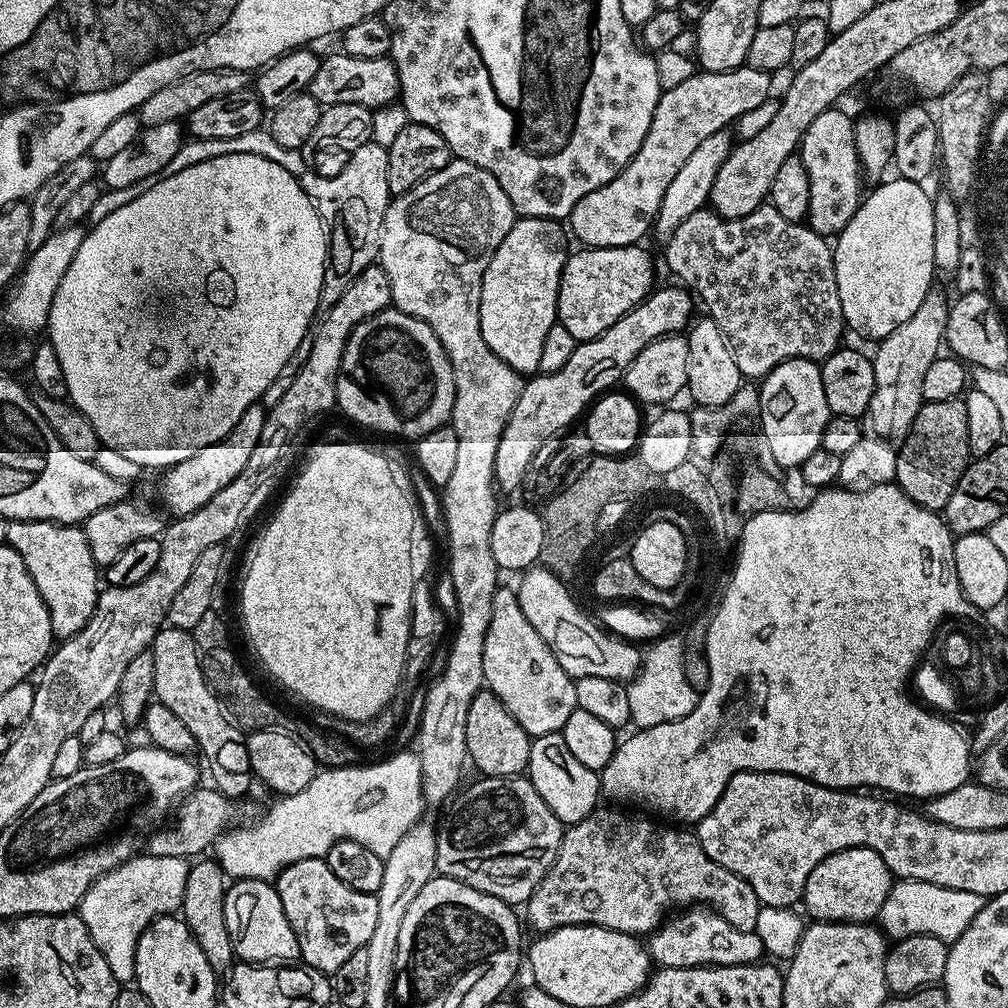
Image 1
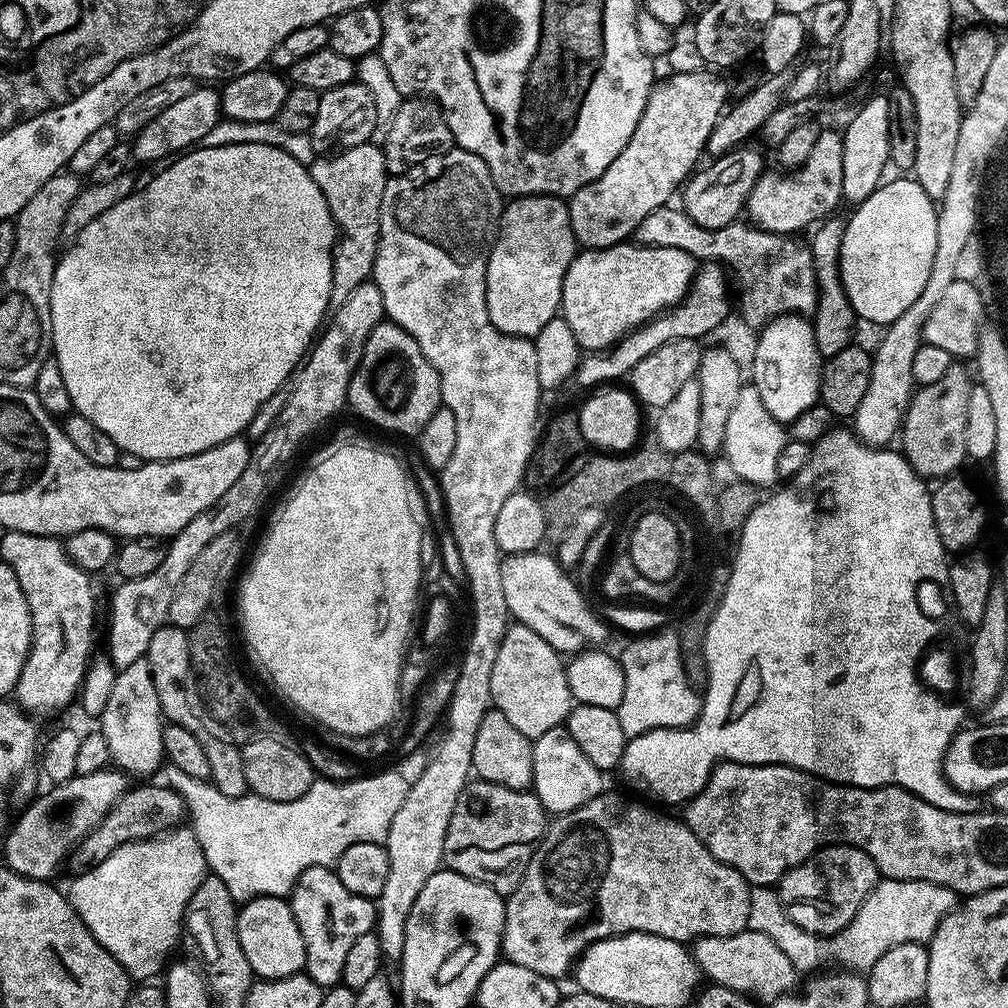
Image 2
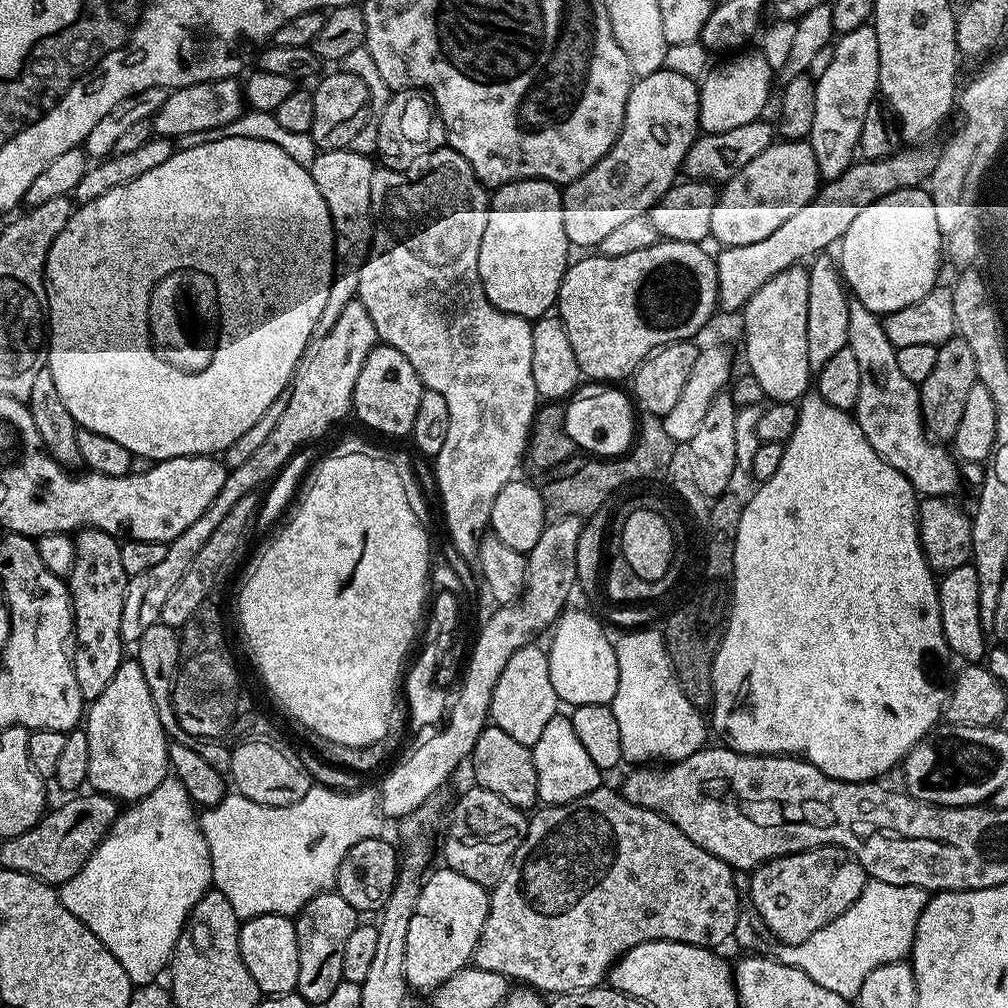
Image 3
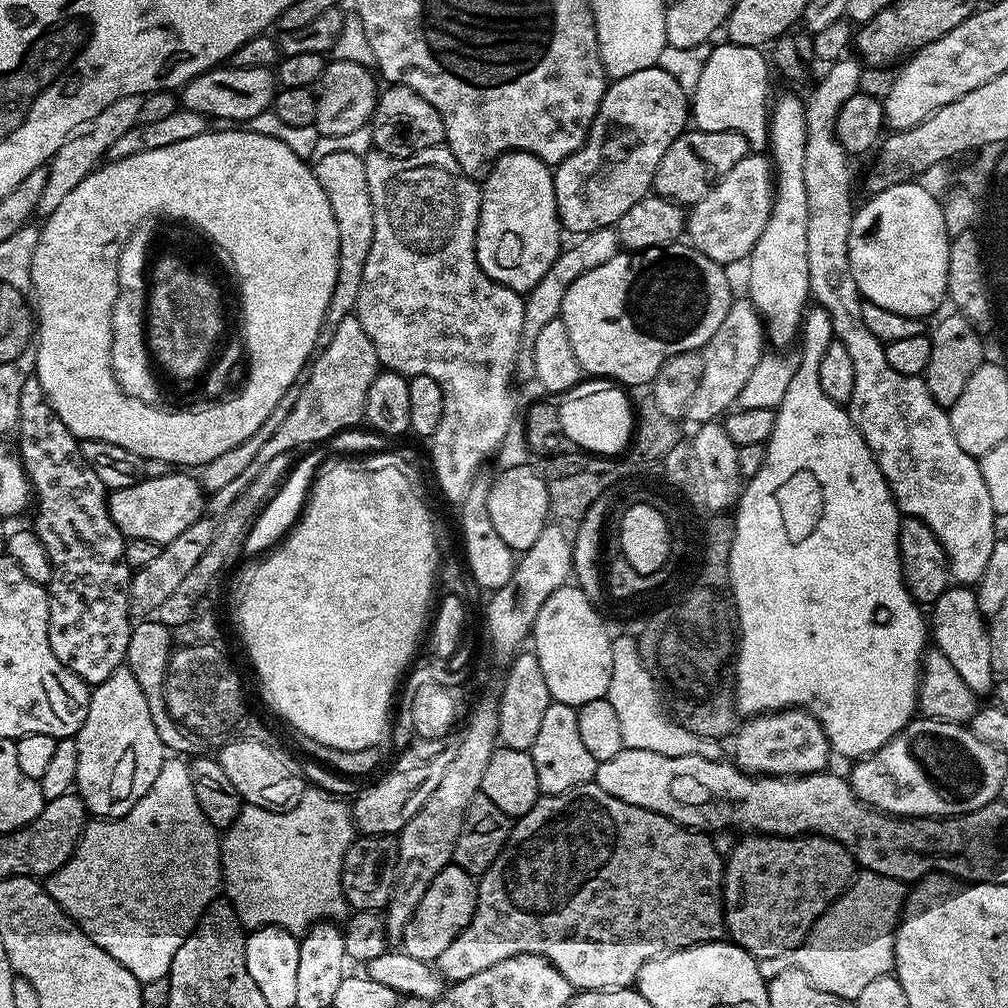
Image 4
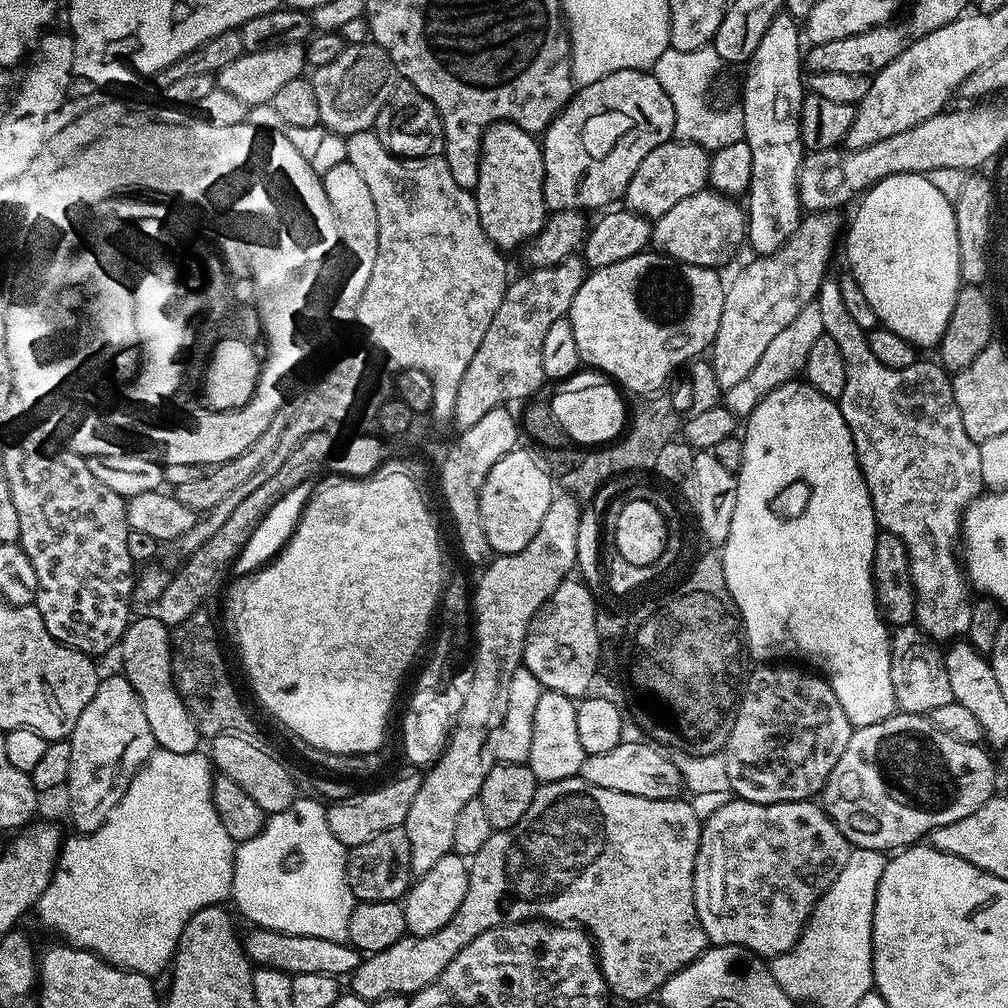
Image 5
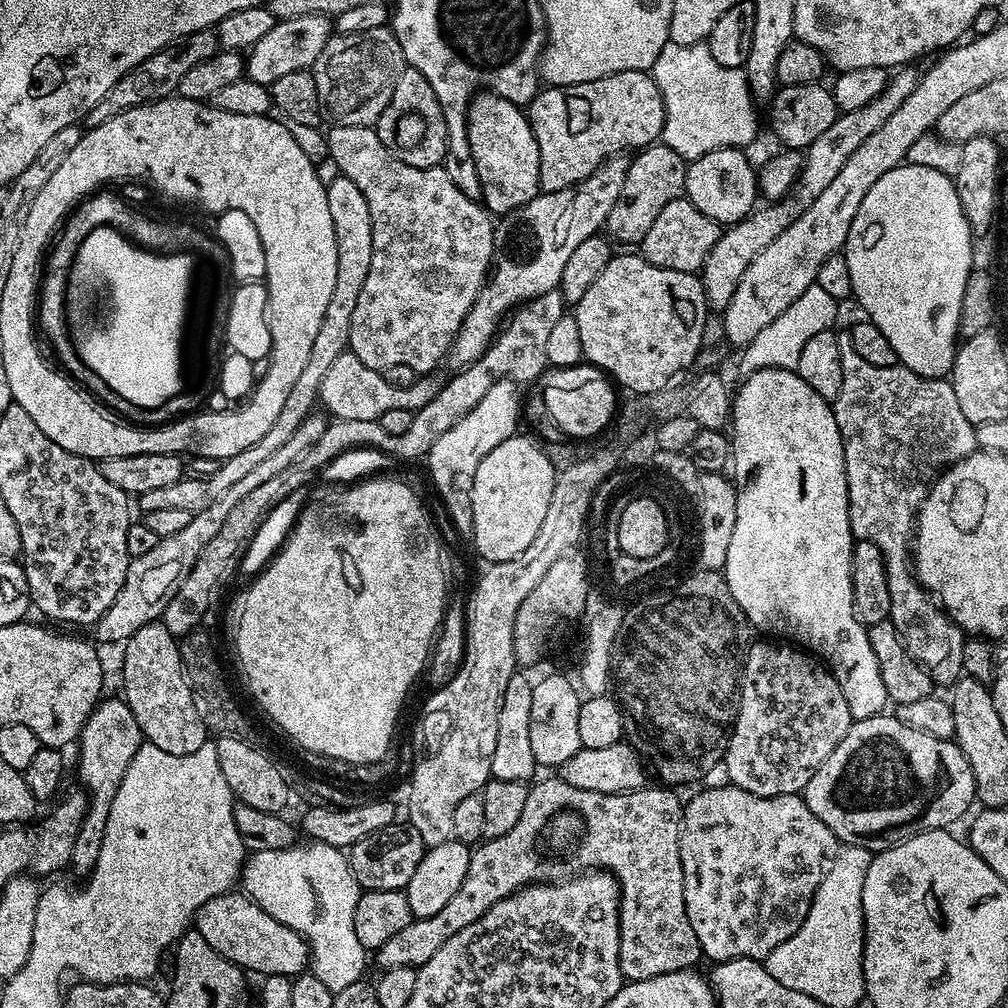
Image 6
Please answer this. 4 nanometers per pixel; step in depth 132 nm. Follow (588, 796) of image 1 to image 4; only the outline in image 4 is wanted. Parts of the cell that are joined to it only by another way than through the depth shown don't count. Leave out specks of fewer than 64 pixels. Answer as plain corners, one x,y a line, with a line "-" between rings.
549,703
542,726
538,726
538,738
531,746
532,761
538,774
538,786
545,796
557,796
571,788
589,783
595,777
597,760
578,734
576,708
571,704

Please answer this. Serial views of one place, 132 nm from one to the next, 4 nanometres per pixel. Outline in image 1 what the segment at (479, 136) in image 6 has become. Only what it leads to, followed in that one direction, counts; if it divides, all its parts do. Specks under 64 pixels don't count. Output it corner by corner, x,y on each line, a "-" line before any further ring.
522,216
510,226
510,234
502,238
502,246
494,250
494,258
486,266
480,295
482,338
515,372
540,372
546,333
558,322
556,303
564,263
570,255
568,240
569,233
561,221

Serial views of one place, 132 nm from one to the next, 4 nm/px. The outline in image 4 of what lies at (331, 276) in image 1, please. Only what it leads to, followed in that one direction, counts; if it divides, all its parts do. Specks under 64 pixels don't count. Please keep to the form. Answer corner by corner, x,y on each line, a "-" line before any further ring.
346,152
329,154
314,164
314,171
338,226
338,278
334,282
334,294
330,294
330,306
322,322
322,330
316,336
317,345
323,346
333,340
338,322
353,315
358,290
362,286
362,270
370,255
370,242
374,242
374,206
370,202
364,156

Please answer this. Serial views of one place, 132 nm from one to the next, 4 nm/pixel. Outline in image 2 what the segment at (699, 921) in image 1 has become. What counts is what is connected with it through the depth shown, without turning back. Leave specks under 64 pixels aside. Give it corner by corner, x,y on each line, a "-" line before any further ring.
745,930
733,936
701,936
691,945
690,951
701,973
707,979
709,976
712,984
743,992
757,1001
777,1000
797,987
796,967
786,954
782,954
782,950
778,950
778,946
774,946
772,939
761,932

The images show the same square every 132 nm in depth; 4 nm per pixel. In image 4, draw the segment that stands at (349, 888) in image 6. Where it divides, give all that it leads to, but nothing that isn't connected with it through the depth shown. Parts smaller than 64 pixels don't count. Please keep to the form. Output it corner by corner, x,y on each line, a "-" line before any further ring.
319,790
305,791
302,802
298,802
298,806
294,806
289,812
271,812
270,810
262,810
251,806
241,807
240,817
232,823
231,828
223,833
220,846
220,867
222,869
222,880
226,885
226,892
228,888
229,897
227,896
227,899
232,907
235,908
241,924
249,929
263,928
265,924
272,924
276,928
285,928
287,932
300,934
314,924
327,921
329,918
336,918
332,916
341,915
340,917
343,917
346,912
346,905
344,903
344,891
340,885
340,871
342,870
342,862
344,861
346,850
352,844
353,839
354,825
349,805
343,799
330,795
329,792

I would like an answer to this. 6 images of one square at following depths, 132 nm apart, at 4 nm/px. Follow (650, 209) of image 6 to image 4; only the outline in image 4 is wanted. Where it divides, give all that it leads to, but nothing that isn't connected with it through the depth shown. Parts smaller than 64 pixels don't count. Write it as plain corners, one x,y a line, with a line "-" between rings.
725,126
714,128
713,132
685,130
678,138
674,138
674,142
670,142
670,150
662,154
662,162
658,162
658,170
652,179
655,195
681,206
696,204
706,198
712,187
726,174
730,174
730,170
734,170
744,156
749,155
749,144
742,133

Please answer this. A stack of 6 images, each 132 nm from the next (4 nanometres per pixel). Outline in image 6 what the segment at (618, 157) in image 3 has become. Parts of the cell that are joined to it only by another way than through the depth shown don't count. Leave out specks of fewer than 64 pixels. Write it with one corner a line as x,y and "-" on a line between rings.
634,70
594,82
545,87
527,105
526,115
538,142
541,192
557,192
582,182
610,157
657,143
664,131
664,103
656,80
648,72

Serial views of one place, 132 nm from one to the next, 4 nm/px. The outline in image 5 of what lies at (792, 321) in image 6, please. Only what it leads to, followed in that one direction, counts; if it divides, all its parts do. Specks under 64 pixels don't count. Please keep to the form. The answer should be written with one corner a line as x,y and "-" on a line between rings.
815,302
810,303
801,310
798,318
794,318
794,322
790,322
790,326
786,326
786,330
782,330
772,339
770,346
766,346
766,351
763,352
762,359
758,361
758,366
754,366
754,370
750,370
750,374
746,378
742,378
742,382
738,382
738,386
729,388
723,393
724,407
729,408
737,418
747,418
754,410
756,403
767,392
788,384
803,373
806,357
810,355
814,342
818,342
818,338
823,335
825,335
825,331
822,326
822,310

